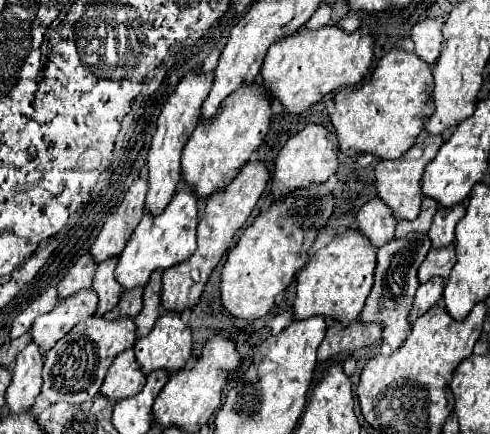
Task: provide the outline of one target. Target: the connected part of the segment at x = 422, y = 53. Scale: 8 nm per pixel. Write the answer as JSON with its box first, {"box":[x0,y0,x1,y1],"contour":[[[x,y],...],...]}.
{"box":[411,18,443,64],"contour":[[[425,18],[411,28],[411,38],[415,42],[415,54],[429,64],[433,64],[439,56],[441,26],[443,26],[443,18]]]}

